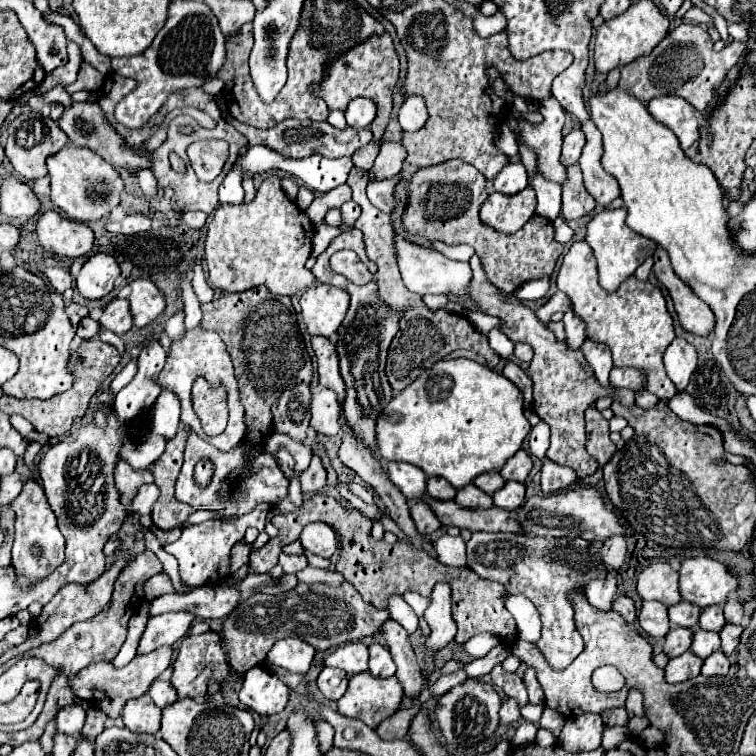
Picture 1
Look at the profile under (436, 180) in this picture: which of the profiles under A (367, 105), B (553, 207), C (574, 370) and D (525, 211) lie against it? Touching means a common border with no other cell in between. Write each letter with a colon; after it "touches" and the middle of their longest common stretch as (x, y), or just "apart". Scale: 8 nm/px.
A: apart
B: touches (543, 217)
C: touches (488, 277)
D: touches (493, 228)

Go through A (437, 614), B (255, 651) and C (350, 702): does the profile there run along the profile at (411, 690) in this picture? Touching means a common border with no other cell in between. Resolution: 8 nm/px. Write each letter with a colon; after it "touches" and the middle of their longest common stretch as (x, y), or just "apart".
A: touches (422, 673)
B: touches (383, 623)
C: touches (402, 686)

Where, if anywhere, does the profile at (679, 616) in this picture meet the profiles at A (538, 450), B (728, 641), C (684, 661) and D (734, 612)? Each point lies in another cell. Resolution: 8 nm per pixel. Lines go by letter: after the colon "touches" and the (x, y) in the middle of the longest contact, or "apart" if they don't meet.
A: apart
B: apart
C: apart
D: apart

